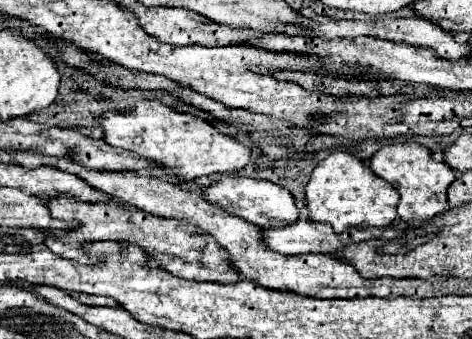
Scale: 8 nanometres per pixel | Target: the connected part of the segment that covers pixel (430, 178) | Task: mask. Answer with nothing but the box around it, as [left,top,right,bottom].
[370,143,456,223]

